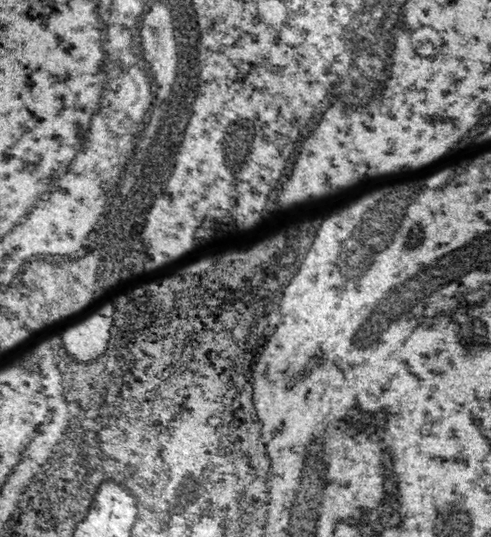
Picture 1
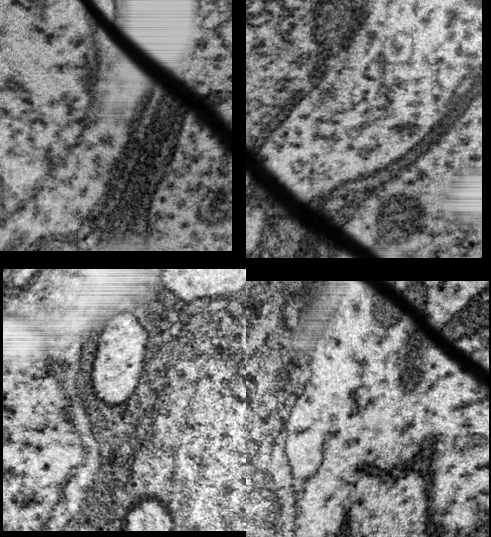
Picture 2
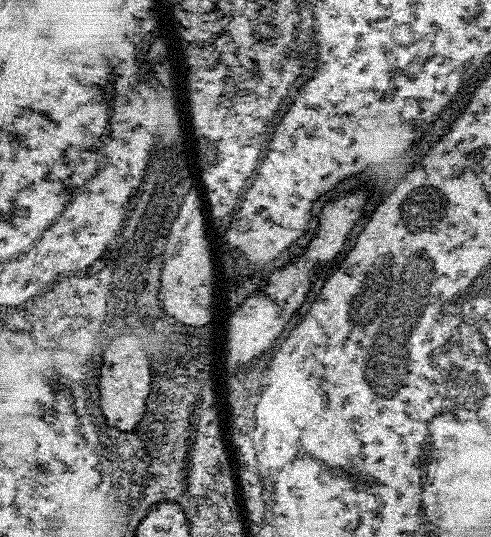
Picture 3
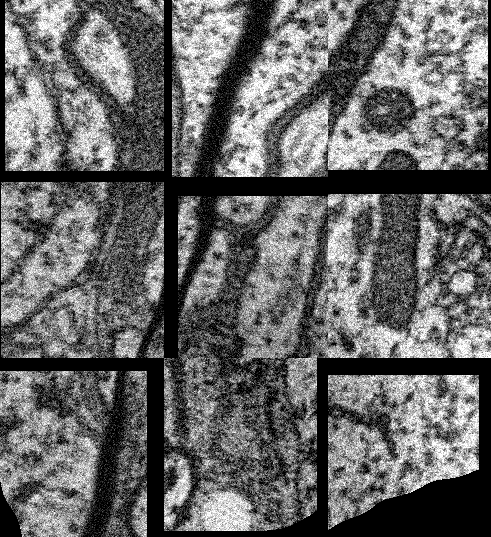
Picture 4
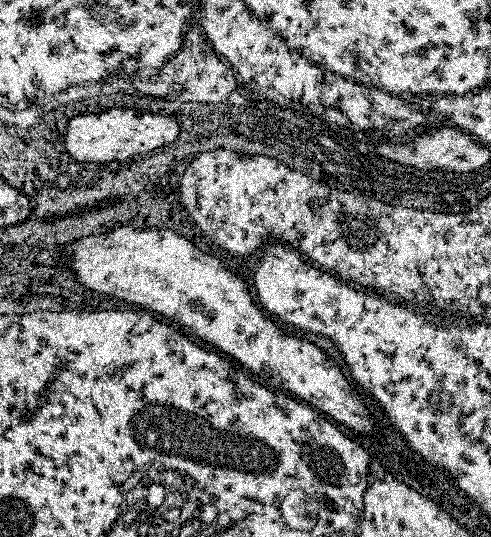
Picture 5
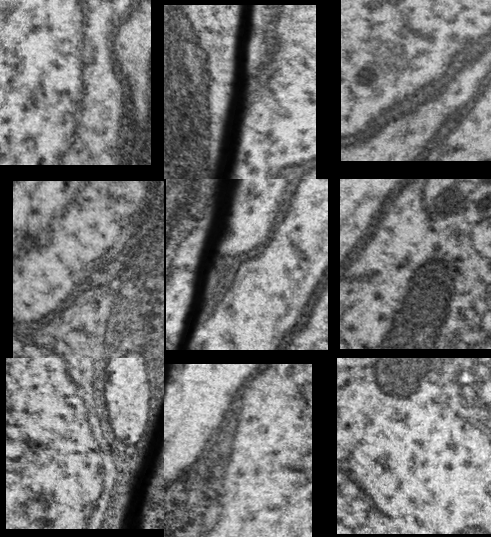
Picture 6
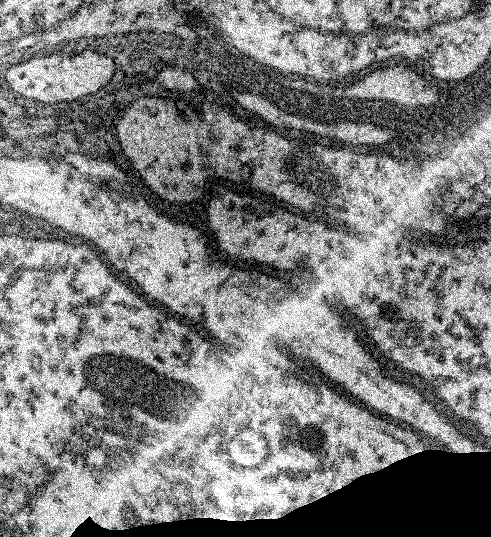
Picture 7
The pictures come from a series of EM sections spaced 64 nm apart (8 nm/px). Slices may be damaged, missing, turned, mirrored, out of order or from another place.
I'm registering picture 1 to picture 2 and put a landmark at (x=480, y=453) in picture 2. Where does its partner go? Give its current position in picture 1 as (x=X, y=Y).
(x=445, y=430)

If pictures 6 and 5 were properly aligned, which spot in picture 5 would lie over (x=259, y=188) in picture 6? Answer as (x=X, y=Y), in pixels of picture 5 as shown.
(x=312, y=300)

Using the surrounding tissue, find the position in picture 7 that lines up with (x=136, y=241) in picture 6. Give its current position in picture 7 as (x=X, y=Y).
(x=237, y=59)

